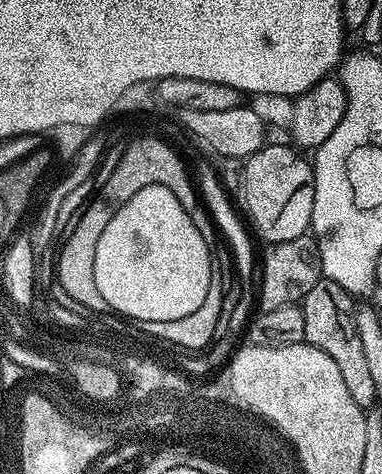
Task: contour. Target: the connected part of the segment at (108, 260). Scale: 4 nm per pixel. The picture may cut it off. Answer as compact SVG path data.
M149 185L147 191L133 193L113 213L113 221L101 233L103 243L99 243L95 275L99 275L103 295L119 311L131 311L142 319L167 319L157 311L187 311L187 303L195 303L195 295L203 295L207 251L203 251L203 237L195 235L197 225L187 223L187 216L161 185Z

